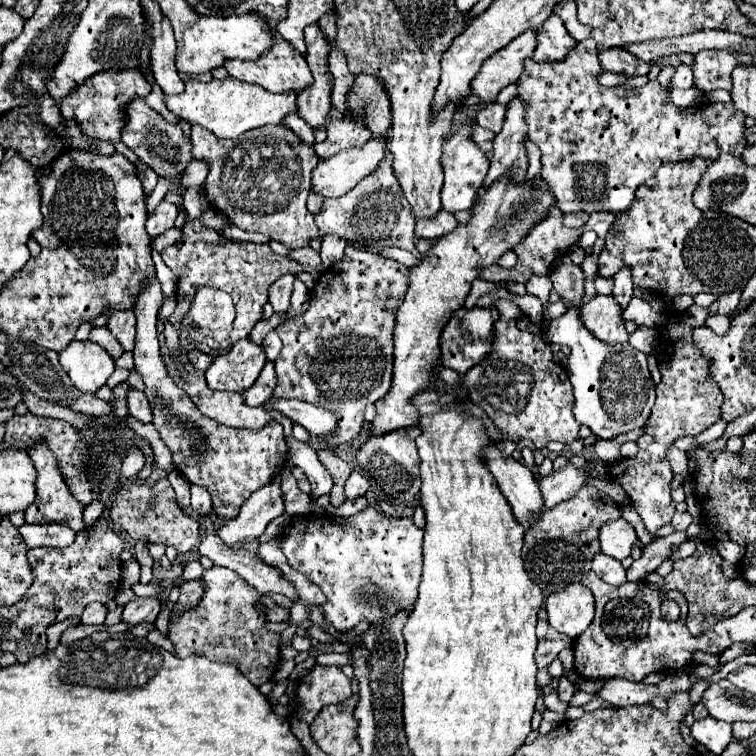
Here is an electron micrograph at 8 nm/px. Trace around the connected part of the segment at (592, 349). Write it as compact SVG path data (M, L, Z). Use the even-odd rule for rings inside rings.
M563 254L559 256L559 260L555 260L549 278L553 280L553 290L567 304L567 312L557 320L543 322L543 328L549 342L565 344L571 348L571 354L567 358L567 372L575 392L575 418L581 424L589 426L593 434L603 440L645 426L655 402L655 384L647 368L647 356L635 350L631 344L603 342L591 330L585 328L581 320L585 274L579 264L571 262L569 254Z

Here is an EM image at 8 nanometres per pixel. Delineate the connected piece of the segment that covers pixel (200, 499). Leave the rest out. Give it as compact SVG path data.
M191 486L191 510L205 518L211 514L211 496L205 488Z

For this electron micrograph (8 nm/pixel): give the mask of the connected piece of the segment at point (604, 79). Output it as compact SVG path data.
M604 71L599 75L598 82L603 86L611 87L620 85L630 78L631 77L626 76L623 73L612 73Z

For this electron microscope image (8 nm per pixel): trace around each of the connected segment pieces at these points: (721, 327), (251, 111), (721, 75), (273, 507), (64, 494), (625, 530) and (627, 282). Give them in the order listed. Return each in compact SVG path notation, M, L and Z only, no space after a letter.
M713 314L713 316L709 316L707 318L707 322L705 322L717 336L721 334L721 336L725 336L727 332L729 332L729 326L731 326L731 318L729 316L719 316L719 314Z
M227 76L223 80L213 78L209 82L187 80L183 94L167 98L167 108L179 118L185 118L191 124L199 124L211 130L219 138L235 138L241 132L261 128L265 124L283 126L285 116L297 112L297 96L299 96L297 90L271 94L269 90L257 84L241 82L233 76Z
M708 50L697 53L691 65L694 86L701 90L715 90L715 88L729 90L733 86L731 73L739 62L741 62L741 54L737 52Z
M271 482L245 500L239 516L221 526L219 538L223 538L223 542L229 546L243 538L259 538L267 524L281 514L285 514L281 486Z
M37 440L35 444L31 444L27 448L33 464L35 464L35 470L37 470L37 498L35 502L25 510L25 522L27 524L45 524L45 522L65 522L69 524L69 528L73 528L75 532L83 530L85 524L83 524L83 506L75 500L75 496L71 494L71 490L67 488L65 484L65 478L59 470L59 464L57 464L57 458L53 456L53 452L49 450L47 442L45 440Z
M623 518L603 524L603 528L599 532L599 540L601 540L603 554L613 556L615 560L623 560L623 558L631 556L631 550L635 546L641 546L641 540L637 538L633 526L629 522L625 522Z
M623 266L615 276L615 288L613 288L613 294L615 294L615 300L621 304L621 308L625 308L633 296L633 278L631 278L631 270L627 266Z

